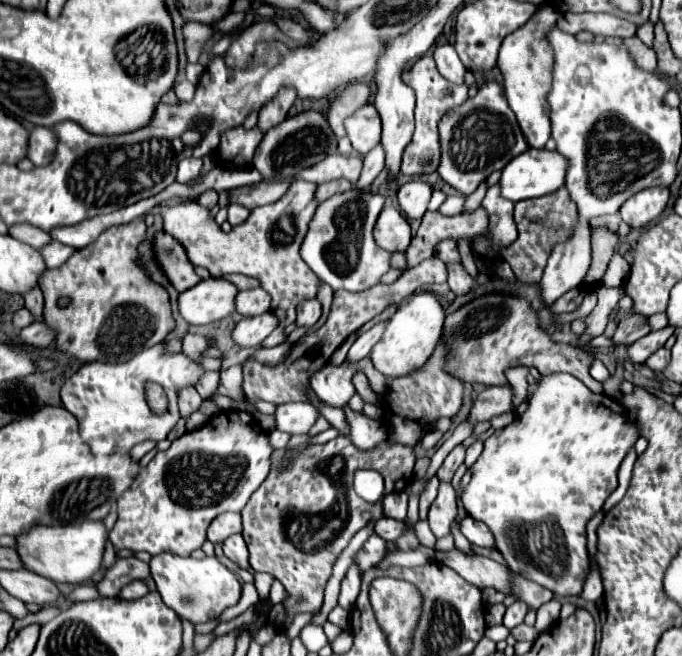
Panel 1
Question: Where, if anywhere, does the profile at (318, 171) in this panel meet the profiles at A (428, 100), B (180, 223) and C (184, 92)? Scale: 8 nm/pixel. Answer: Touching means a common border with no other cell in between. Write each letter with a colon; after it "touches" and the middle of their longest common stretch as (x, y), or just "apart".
A: apart
B: touches (306, 180)
C: apart

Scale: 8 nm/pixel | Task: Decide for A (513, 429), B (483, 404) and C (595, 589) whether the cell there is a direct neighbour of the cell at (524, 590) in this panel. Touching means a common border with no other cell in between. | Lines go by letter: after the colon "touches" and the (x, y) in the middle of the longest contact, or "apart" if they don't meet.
A: touches (535, 582)
B: apart
C: apart

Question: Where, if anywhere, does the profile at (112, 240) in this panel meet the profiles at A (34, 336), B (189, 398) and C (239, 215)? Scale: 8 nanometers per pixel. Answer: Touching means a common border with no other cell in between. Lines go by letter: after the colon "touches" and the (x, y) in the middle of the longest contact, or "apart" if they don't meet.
A: touches (52, 330)
B: apart
C: apart

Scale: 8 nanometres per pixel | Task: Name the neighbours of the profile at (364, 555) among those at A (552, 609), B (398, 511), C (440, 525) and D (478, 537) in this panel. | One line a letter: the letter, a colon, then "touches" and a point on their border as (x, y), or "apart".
A: apart
B: apart
C: apart
D: apart

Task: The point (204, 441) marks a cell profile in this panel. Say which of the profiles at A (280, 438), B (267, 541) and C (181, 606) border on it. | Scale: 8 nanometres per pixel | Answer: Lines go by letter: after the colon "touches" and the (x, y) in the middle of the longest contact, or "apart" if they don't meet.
A: touches (269, 442)
B: touches (257, 488)
C: touches (172, 553)

